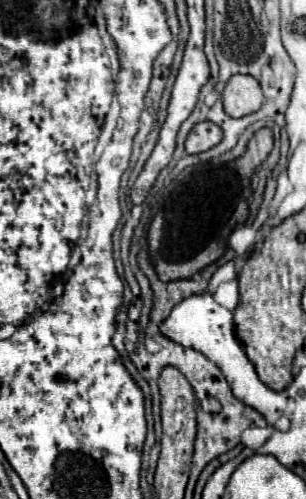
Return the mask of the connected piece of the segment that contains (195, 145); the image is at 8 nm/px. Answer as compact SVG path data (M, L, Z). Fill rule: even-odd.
M200 122L192 128L192 132L186 138L186 152L188 154L200 154L210 148L214 148L222 140L222 128L214 122Z

